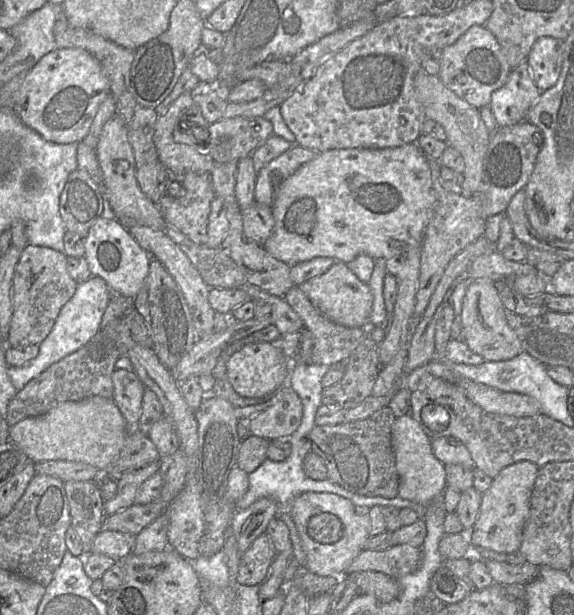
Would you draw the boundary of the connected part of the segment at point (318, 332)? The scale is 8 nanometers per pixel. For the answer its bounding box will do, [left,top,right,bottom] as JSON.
[283,286,365,365]

